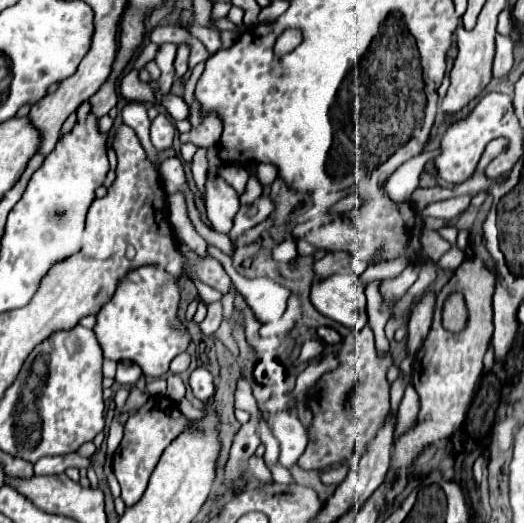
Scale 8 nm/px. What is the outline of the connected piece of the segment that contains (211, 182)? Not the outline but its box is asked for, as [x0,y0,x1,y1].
[206,177,240,233]

